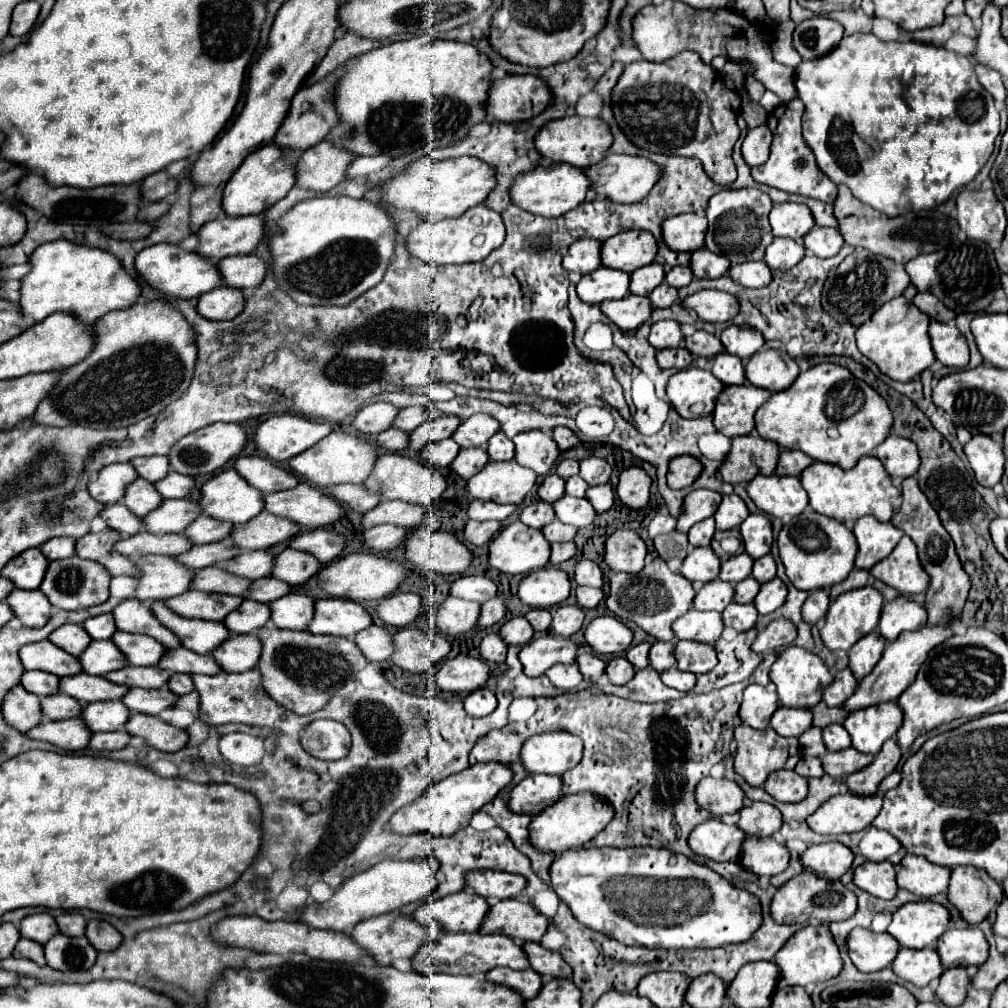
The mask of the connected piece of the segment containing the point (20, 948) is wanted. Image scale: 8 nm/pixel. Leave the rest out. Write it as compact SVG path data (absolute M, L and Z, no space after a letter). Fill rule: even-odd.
M20 939L16 949L14 949L14 957L24 957L24 959L30 959L34 963L38 963L40 967L46 965L46 959L44 959L44 951L42 951L42 945L36 943L36 941L30 941L30 939Z

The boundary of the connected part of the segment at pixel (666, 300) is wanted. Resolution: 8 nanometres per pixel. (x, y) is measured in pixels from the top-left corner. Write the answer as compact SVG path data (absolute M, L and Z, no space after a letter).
M662 283L648 295L648 299L650 299L652 307L664 309L664 307L670 307L678 299L678 291L674 287L668 287L666 283Z

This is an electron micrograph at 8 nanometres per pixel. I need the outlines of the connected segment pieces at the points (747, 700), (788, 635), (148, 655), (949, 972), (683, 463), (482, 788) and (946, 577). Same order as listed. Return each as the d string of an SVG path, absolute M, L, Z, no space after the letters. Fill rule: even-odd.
M748 685L744 689L744 701L740 705L740 719L754 727L764 729L770 723L772 713L778 709L776 693L770 693L762 685Z
M774 619L764 627L764 631L760 631L756 641L752 643L752 651L754 653L774 651L790 645L794 639L796 639L796 627L792 627L788 619Z
M116 631L112 635L112 643L124 653L126 661L134 667L156 665L160 661L160 655L164 655L164 647L160 647L154 639L148 639L146 635Z
M964 967L946 969L940 975L940 981L938 981L938 987L936 987L936 997L946 1007L956 1007L966 999L966 985L968 983L970 983L970 977L966 975Z
M680 455L674 457L668 465L668 487L672 489L682 489L688 487L696 481L696 475L700 475L700 461L690 457L690 455Z
M480 763L472 765L460 773L454 773L442 781L432 783L424 795L420 795L410 805L402 807L388 821L388 831L396 835L412 835L412 833L432 833L432 835L454 835L458 829L466 827L470 817L488 801L496 797L496 793L512 781L512 771L508 771L502 763Z
M908 477L902 481L902 505L890 521L896 529L904 531L904 535L908 535L916 543L920 563L930 577L930 585L928 585L926 601L924 601L924 609L928 613L928 627L934 627L946 619L956 621L960 617L966 597L968 597L970 579L968 579L968 575L964 575L962 563L954 551L954 543L948 535L948 531L942 527L936 511L932 509L928 499L922 495L922 491L916 483L916 477Z

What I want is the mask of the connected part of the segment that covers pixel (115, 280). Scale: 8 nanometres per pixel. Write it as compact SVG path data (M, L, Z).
M52 241L40 245L32 255L30 273L22 279L20 285L20 311L24 317L30 317L34 323L40 323L52 313L70 313L82 323L92 325L100 315L106 315L116 309L124 309L136 303L140 297L138 279L130 277L120 261L94 247L80 247L68 241Z

